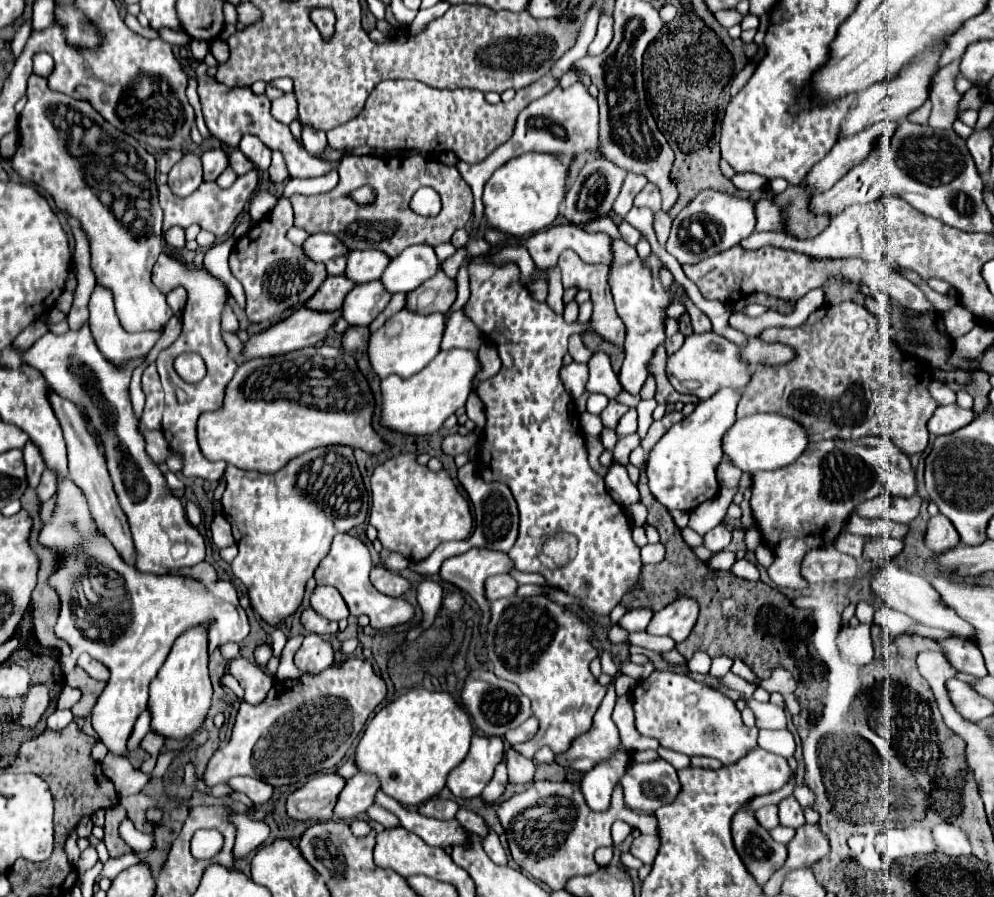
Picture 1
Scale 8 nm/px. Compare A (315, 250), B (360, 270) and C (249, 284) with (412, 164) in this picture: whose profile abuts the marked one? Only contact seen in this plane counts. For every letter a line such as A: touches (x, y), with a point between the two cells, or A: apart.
A: touches (333, 235)
B: touches (371, 249)
C: touches (292, 211)

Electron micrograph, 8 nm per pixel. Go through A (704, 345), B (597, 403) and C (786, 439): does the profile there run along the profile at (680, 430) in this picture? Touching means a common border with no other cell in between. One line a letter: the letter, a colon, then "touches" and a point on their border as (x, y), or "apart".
A: touches (720, 389)
B: apart
C: touches (722, 437)

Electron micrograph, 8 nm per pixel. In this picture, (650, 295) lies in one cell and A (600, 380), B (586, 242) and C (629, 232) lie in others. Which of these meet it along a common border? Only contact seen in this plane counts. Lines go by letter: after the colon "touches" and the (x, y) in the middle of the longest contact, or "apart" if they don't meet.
A: touches (620, 382)
B: touches (612, 252)
C: touches (627, 242)

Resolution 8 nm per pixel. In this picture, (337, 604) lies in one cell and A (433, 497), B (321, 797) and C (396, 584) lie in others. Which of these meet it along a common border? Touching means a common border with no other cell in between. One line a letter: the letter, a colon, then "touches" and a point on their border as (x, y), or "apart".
A: apart
B: apart
C: apart

